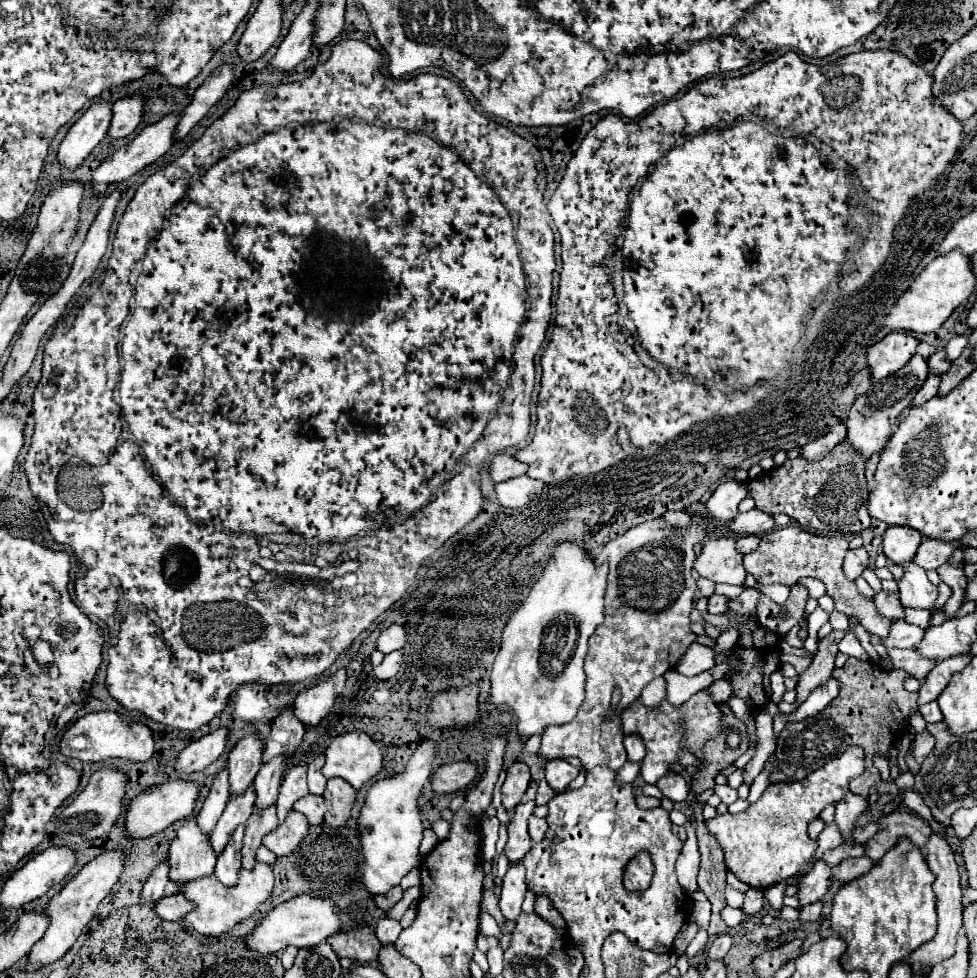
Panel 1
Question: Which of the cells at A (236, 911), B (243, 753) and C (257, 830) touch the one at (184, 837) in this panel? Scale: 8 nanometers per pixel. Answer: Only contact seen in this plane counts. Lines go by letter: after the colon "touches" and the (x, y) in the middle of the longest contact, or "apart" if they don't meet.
A: touches (195, 877)
B: apart
C: apart

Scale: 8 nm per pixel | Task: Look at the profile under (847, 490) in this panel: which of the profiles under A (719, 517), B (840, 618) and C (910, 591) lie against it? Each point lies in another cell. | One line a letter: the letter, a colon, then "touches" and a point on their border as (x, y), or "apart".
A: touches (748, 488)
B: apart
C: apart

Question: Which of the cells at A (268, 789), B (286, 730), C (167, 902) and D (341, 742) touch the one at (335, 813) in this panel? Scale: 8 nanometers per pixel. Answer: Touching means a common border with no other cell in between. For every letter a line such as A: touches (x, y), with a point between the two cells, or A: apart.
A: apart
B: apart
C: apart
D: touches (345, 780)

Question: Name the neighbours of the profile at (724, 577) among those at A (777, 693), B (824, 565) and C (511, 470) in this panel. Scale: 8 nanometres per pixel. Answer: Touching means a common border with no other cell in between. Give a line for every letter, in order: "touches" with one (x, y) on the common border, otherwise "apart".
A: apart
B: touches (743, 565)
C: apart

